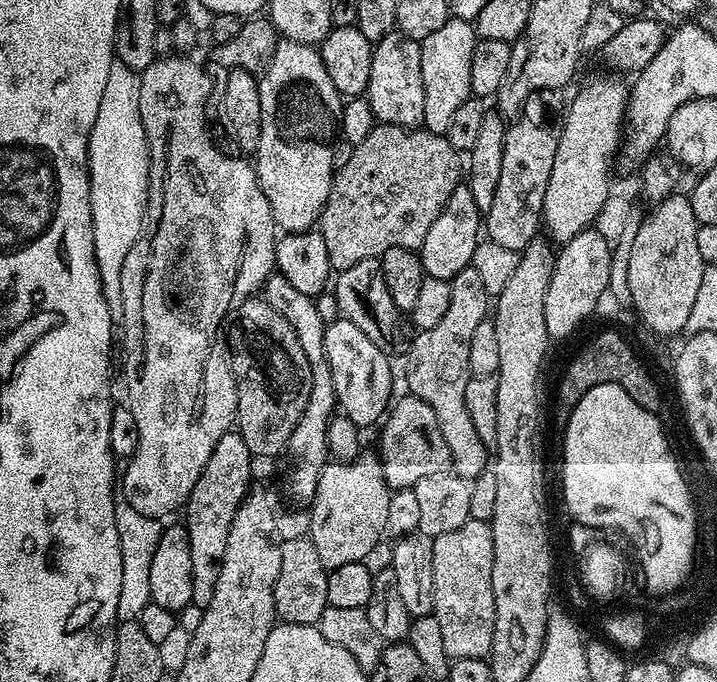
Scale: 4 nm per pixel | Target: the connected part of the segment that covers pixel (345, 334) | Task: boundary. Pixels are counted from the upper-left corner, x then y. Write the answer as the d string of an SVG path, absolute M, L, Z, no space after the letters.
M341 318L326 327L326 362L330 362L336 403L342 415L350 418L350 422L357 424L361 430L368 430L371 424L379 425L382 417L389 411L390 401L393 399L393 361L389 356L382 350L378 350L378 346L374 346L374 342L370 342L370 338L366 338L366 334L362 334L362 330L358 330L358 326L354 326L354 322Z

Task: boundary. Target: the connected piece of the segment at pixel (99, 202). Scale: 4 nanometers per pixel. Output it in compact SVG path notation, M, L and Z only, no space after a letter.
M114 62L110 66L110 74L106 78L106 91L102 93L102 102L98 102L98 118L94 118L94 130L90 130L90 142L88 143L88 181L90 182L90 214L92 215L92 225L94 226L94 258L98 266L98 274L102 282L102 298L106 298L106 306L110 310L113 318L119 318L122 314L122 293L120 290L121 271L126 259L126 254L130 250L130 246L134 246L134 242L138 242L138 238L145 231L144 211L146 210L146 202L148 201L148 186L150 177L148 172L153 171L152 164L148 161L148 139L146 138L146 130L142 126L142 114L138 110L138 98L140 97L140 78L139 75L130 66Z

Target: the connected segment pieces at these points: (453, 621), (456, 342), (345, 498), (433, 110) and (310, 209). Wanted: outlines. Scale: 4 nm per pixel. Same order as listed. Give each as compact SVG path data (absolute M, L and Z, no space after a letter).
M471 518L458 530L434 537L434 606L432 615L438 618L442 642L452 660L485 659L494 642L494 534L487 520Z
M466 267L458 270L454 278L448 281L450 286L450 306L444 317L434 325L434 330L416 332L411 337L410 347L406 353L408 360L408 388L407 391L413 396L422 398L430 410L438 418L438 430L442 430L442 438L446 438L446 446L450 446L450 458L452 459L451 471L457 476L473 481L485 472L490 464L489 445L478 438L478 430L474 430L474 422L470 422L470 413L466 411L466 382L469 378L468 367L470 366L470 337L474 334L474 328L490 316L490 297L486 285L478 274L478 270Z
M361 451L360 458L349 464L329 462L320 471L316 497L310 505L312 521L307 531L326 569L346 566L346 562L367 561L380 535L385 535L386 513L390 510L392 492L384 477L384 465L377 453L372 452Z
M450 18L446 26L434 30L430 38L420 41L422 94L426 94L423 127L436 136L443 136L446 126L450 126L450 117L458 111L462 102L472 96L470 62L477 39L476 29L469 21Z
M277 39L274 58L259 77L260 97L262 98L262 126L258 146L254 153L256 177L270 202L274 222L281 233L306 232L315 229L320 223L320 215L326 206L326 198L332 189L334 175L331 162L332 149L338 141L338 117L342 107L342 97L334 90L326 66L322 66L319 51L311 44Z

